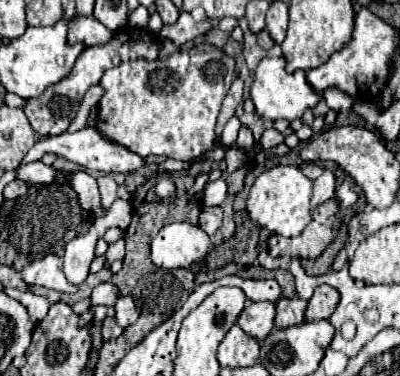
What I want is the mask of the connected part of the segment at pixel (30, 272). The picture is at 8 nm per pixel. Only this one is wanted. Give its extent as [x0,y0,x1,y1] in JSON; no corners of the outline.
[22,255,78,293]

